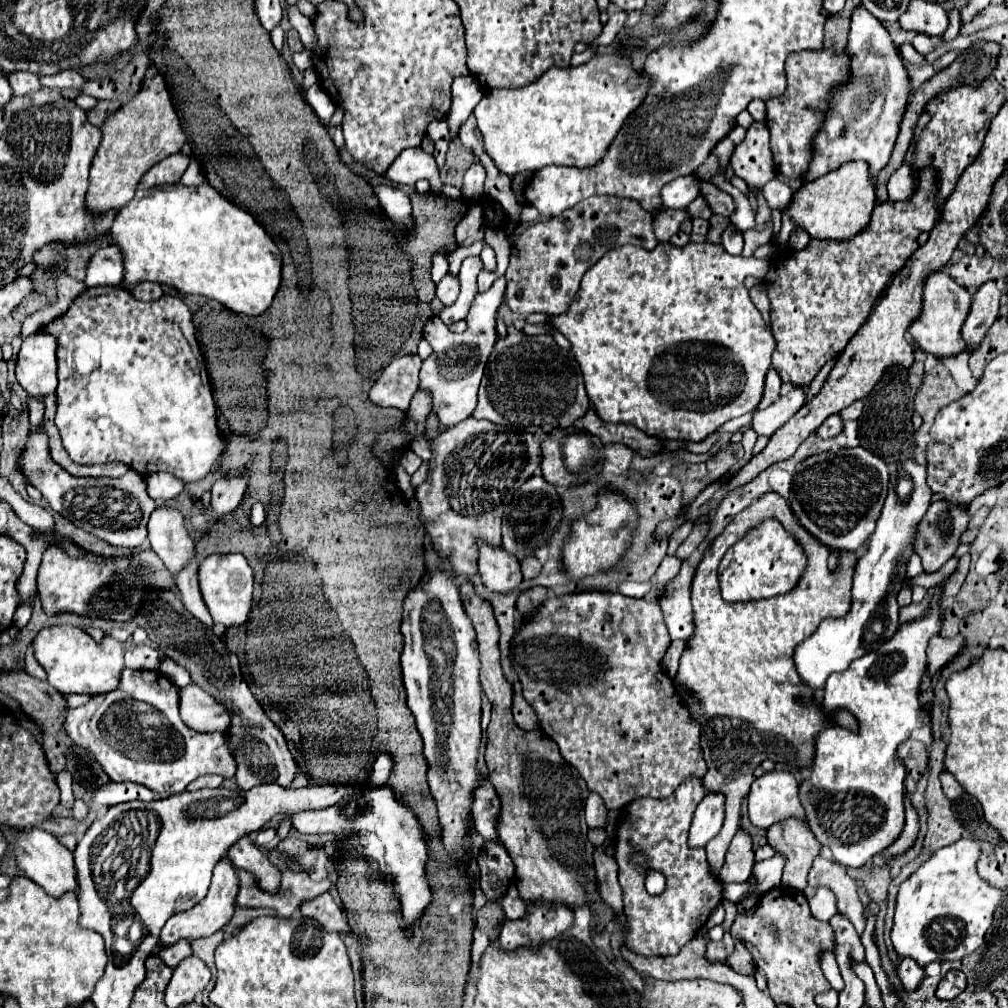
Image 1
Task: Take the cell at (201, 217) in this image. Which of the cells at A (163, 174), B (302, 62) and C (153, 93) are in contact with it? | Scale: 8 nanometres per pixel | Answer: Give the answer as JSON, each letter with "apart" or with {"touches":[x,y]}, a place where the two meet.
{"A":{"touches":[159,185]},"B":"apart","C":{"touches":[129,201]}}

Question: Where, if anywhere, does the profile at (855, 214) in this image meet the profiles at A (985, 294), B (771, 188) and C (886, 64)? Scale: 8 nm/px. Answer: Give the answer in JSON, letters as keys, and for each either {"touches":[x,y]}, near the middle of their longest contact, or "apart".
{"A":"apart","B":{"touches":[790,203]},"C":{"touches":[842,165]}}

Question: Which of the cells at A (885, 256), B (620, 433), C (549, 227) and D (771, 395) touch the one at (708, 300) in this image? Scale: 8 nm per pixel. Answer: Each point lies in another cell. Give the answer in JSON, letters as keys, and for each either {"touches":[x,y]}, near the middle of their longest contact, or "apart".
{"A":{"touches":[775,343]},"B":{"touches":[624,423]},"C":{"touches":[594,264]},"D":{"touches":[764,386]}}

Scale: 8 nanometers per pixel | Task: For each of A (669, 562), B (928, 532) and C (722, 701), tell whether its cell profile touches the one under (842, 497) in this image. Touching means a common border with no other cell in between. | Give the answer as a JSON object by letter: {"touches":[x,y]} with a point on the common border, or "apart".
{"A":"apart","B":"apart","C":{"touches":[806,530]}}

